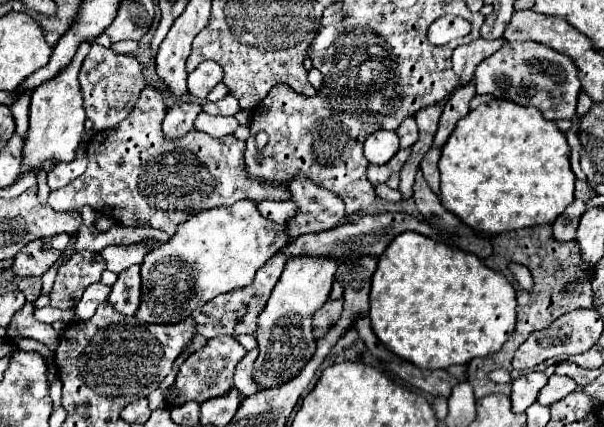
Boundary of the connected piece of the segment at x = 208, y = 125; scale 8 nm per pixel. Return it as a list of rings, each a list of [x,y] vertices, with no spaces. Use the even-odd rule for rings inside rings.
[[[205,111],[199,113],[199,117],[195,119],[195,129],[197,131],[203,131],[211,137],[225,137],[225,135],[231,135],[235,129],[237,129],[237,119],[235,117],[215,117],[215,115],[209,115]]]

